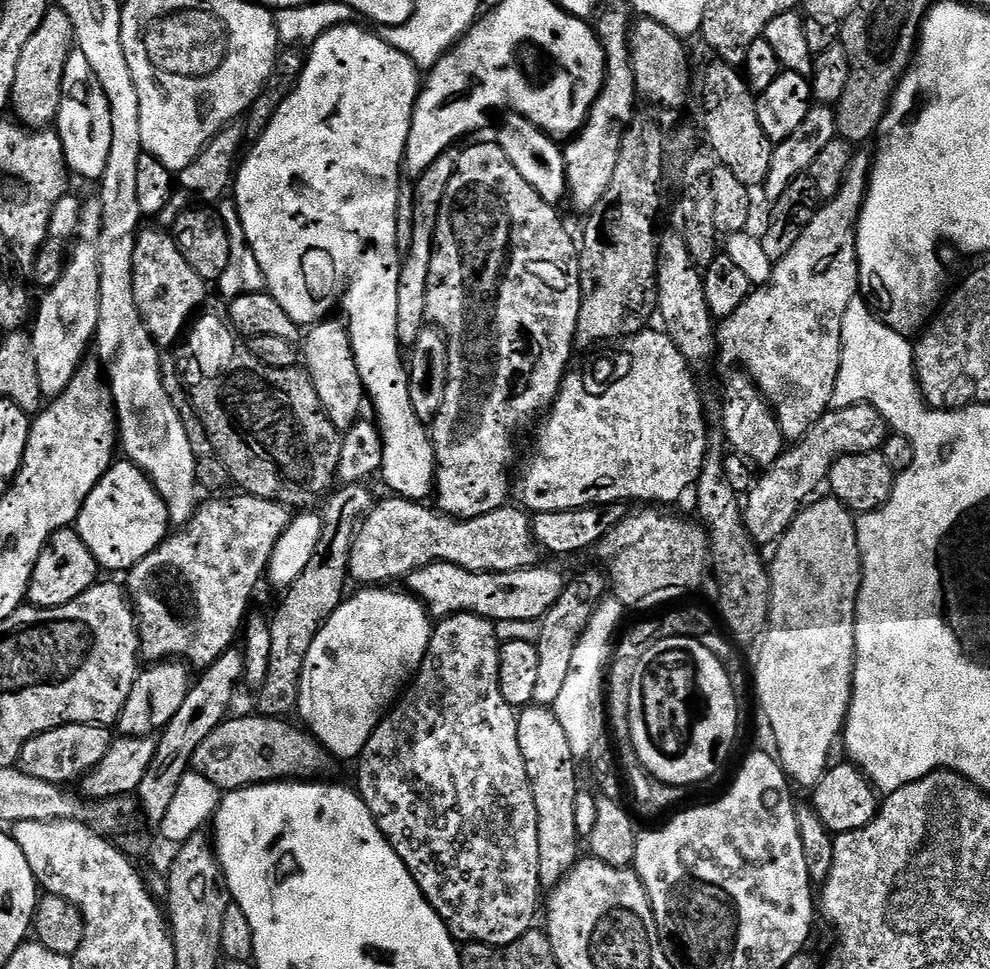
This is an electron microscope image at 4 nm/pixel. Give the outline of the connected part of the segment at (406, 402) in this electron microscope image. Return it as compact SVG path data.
M356 22L340 24L326 33L322 33L310 45L312 53L310 51L307 53L304 69L300 75L300 81L296 84L296 89L282 102L282 106L278 106L278 114L274 114L274 118L270 118L270 126L264 128L261 136L255 137L253 144L256 145L252 149L249 147L246 155L239 161L234 173L234 193L236 192L234 203L240 215L248 247L251 248L264 275L267 295L272 296L278 302L278 306L282 306L282 310L286 310L286 314L290 314L290 318L294 318L296 324L311 326L325 319L331 313L328 311L340 300L345 314L348 315L346 327L352 339L354 358L358 362L358 374L364 383L364 391L370 401L370 408L376 411L375 419L378 421L380 441L384 447L379 475L384 476L385 482L388 483L388 488L392 491L389 493L406 500L424 502L433 495L436 486L436 455L425 421L420 420L418 414L414 414L410 406L408 370L402 360L400 364L402 345L396 333L398 330L398 278L402 263L401 249L396 247L398 194L400 193L404 151L408 145L414 106L422 87L422 72L414 61L388 45L380 34L367 32L366 29L359 28L357 24Z

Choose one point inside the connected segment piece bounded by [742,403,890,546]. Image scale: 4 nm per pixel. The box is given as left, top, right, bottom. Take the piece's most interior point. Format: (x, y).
(776, 498)

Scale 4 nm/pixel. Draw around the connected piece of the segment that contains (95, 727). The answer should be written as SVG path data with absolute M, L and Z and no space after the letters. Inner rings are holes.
M67 724L39 736L30 738L26 746L22 746L18 767L20 771L34 778L42 778L42 782L68 786L68 783L79 781L88 775L106 754L114 739L107 727L98 724Z

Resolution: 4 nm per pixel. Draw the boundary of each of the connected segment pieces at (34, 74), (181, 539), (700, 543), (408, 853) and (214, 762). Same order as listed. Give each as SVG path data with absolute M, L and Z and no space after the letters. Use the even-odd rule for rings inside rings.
M55 6L49 7L46 18L42 18L42 26L22 46L22 58L18 58L18 70L14 73L12 87L11 111L16 111L15 119L25 128L44 130L55 125L56 116L62 106L62 78L66 70L66 62L74 51L76 34L67 14Z
M247 494L236 495L238 496L234 497L233 500L212 500L209 504L201 503L191 520L177 531L180 532L177 536L175 534L169 535L164 543L158 545L150 555L142 558L142 562L135 564L127 573L126 591L132 601L132 607L136 610L136 623L140 625L140 650L145 661L168 662L175 658L177 661L187 662L193 669L203 670L213 664L225 650L237 643L246 623L246 617L250 612L248 603L252 600L252 591L259 586L260 580L262 584L265 579L270 554L274 550L274 546L278 546L278 538L282 538L282 534L288 528L288 523L292 521L293 513L288 505L281 504L279 500L267 500Z
M656 506L641 508L644 508L641 512L629 511L618 521L596 543L594 555L608 564L611 591L625 610L660 610L683 601L680 599L687 592L694 591L703 582L708 560L710 564L710 536L704 525L695 519L684 521Z
M459 612L453 616L443 617L443 619L433 627L430 646L426 650L423 662L420 664L420 671L416 673L407 691L399 697L395 707L393 707L391 711L385 715L384 719L380 721L380 725L374 730L374 734L370 734L366 746L360 752L358 757L360 769L356 772L357 782L355 781L358 785L360 797L366 802L370 814L376 819L376 825L380 827L384 837L391 842L392 848L402 858L402 862L410 870L414 882L422 890L422 894L425 898L432 903L434 911L444 919L444 925L448 928L448 933L452 935L453 940L457 942L471 942L473 944L509 944L518 938L522 938L522 934L526 934L533 927L532 919L536 916L536 907L538 907L539 904L541 907L542 904L542 889L540 887L540 875L538 874L538 810L534 806L534 794L532 793L532 784L529 782L528 775L526 774L526 762L522 758L522 750L518 750L518 722L516 721L518 712L517 709L506 702L506 698L502 694L502 686L500 685L501 643L502 641L496 636L496 626L493 621L482 618L481 616L475 616L472 612Z
M240 716L237 720L225 719L210 735L194 750L191 771L202 774L214 782L214 786L225 793L236 792L240 788L250 788L253 784L271 784L273 782L288 782L293 778L320 778L324 771L334 763L327 748L303 727L295 728L288 724L287 719L274 716Z

